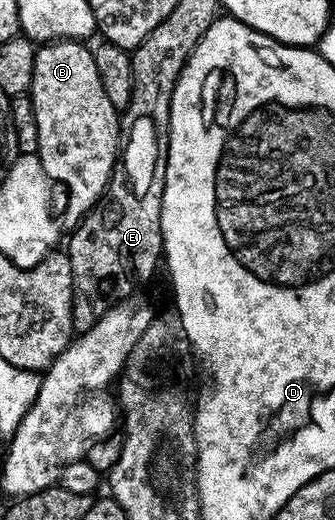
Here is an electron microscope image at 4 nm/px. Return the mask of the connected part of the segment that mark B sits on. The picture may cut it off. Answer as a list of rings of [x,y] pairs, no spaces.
[[[73,38],[47,42],[35,49],[28,97],[36,120],[38,159],[49,178],[57,185],[59,182],[66,186],[70,193],[70,199],[66,202],[66,222],[67,227],[73,228],[85,218],[89,210],[98,205],[102,195],[107,193],[110,177],[114,174],[114,164],[120,158],[119,111],[104,93],[104,84],[100,84],[100,72],[96,72],[93,49],[85,41]]]

